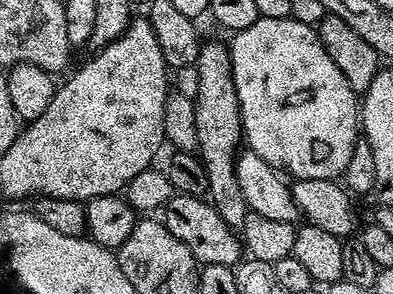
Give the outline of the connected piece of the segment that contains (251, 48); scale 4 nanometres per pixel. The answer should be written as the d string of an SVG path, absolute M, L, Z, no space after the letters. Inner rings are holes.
M259 16L248 29L238 30L232 37L235 38L229 41L229 48L231 50L231 66L233 67L233 83L239 100L246 148L252 149L257 155L261 155L261 159L265 159L265 163L269 163L284 174L292 173L290 176L295 179L300 177L305 179L342 178L345 163L349 163L349 155L353 155L355 140L361 136L361 101L353 91L353 87L349 87L341 67L337 67L337 63L333 63L333 59L329 59L329 51L325 51L318 32L312 26L297 23L291 17L269 19L268 17Z

